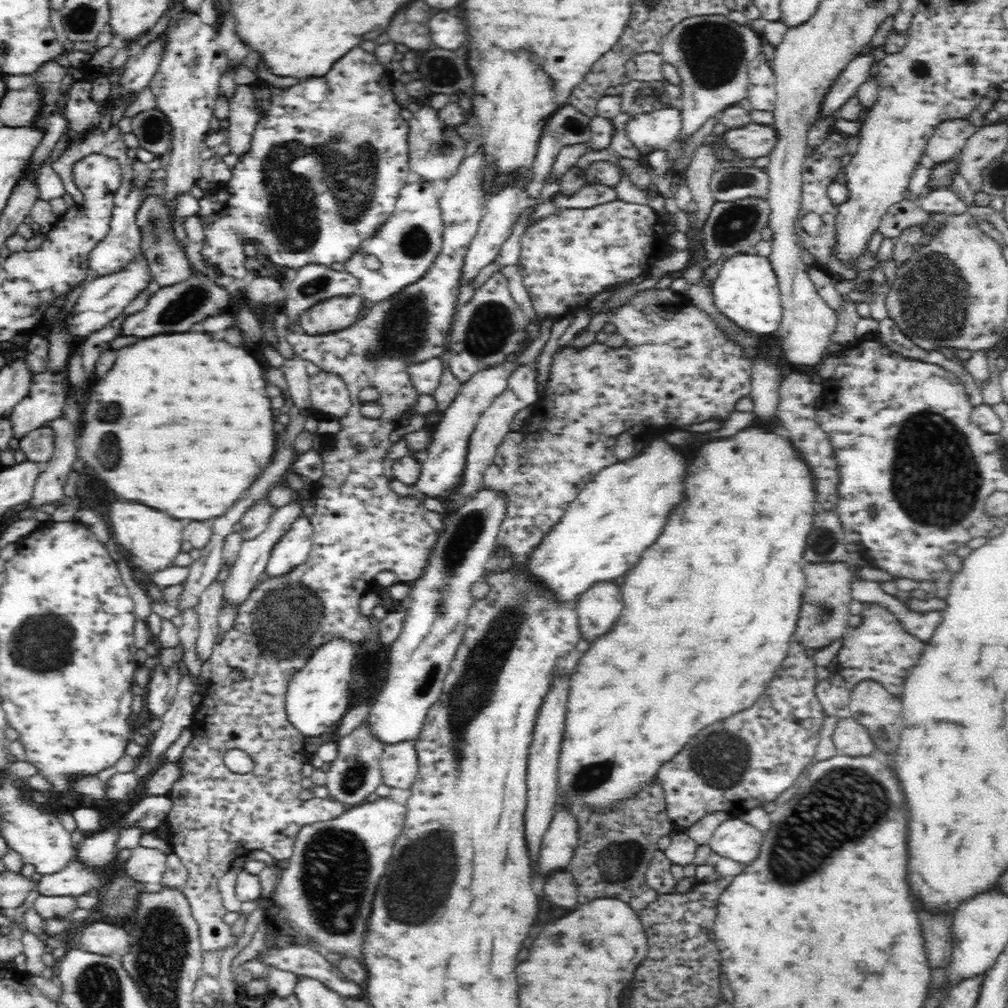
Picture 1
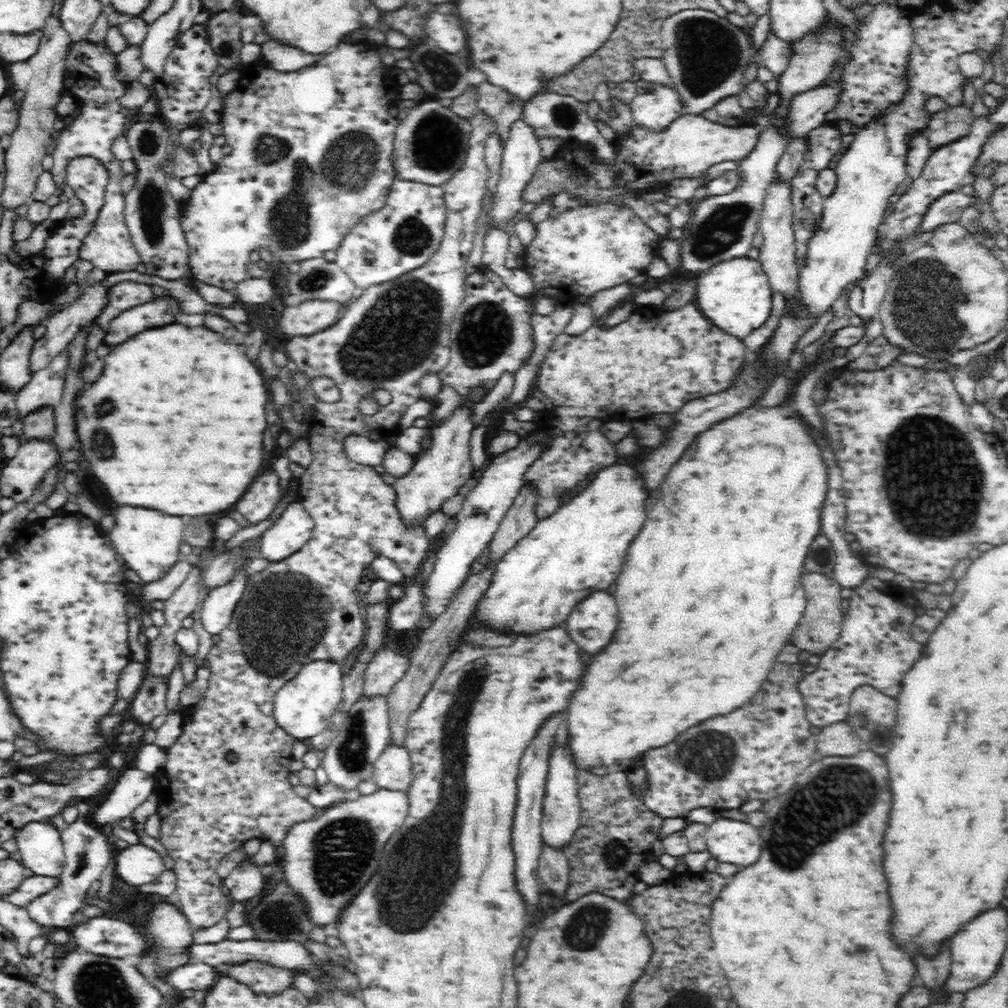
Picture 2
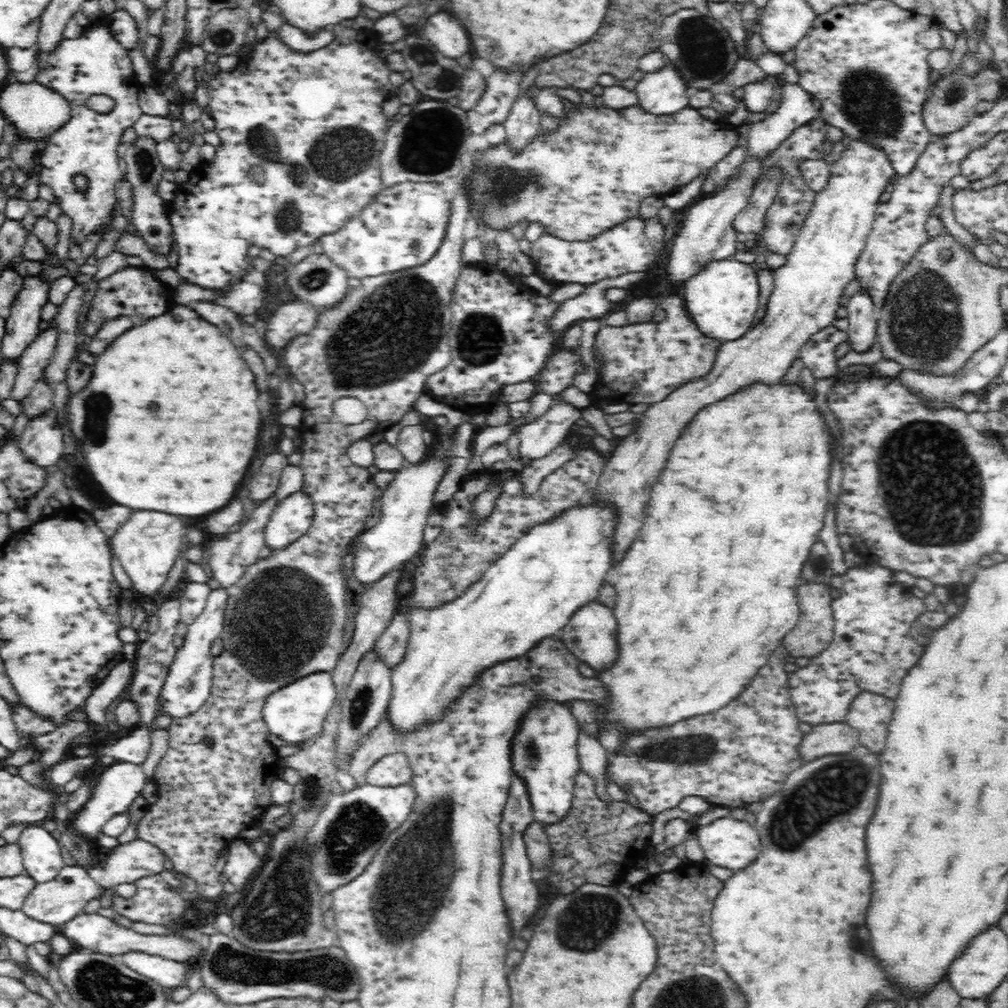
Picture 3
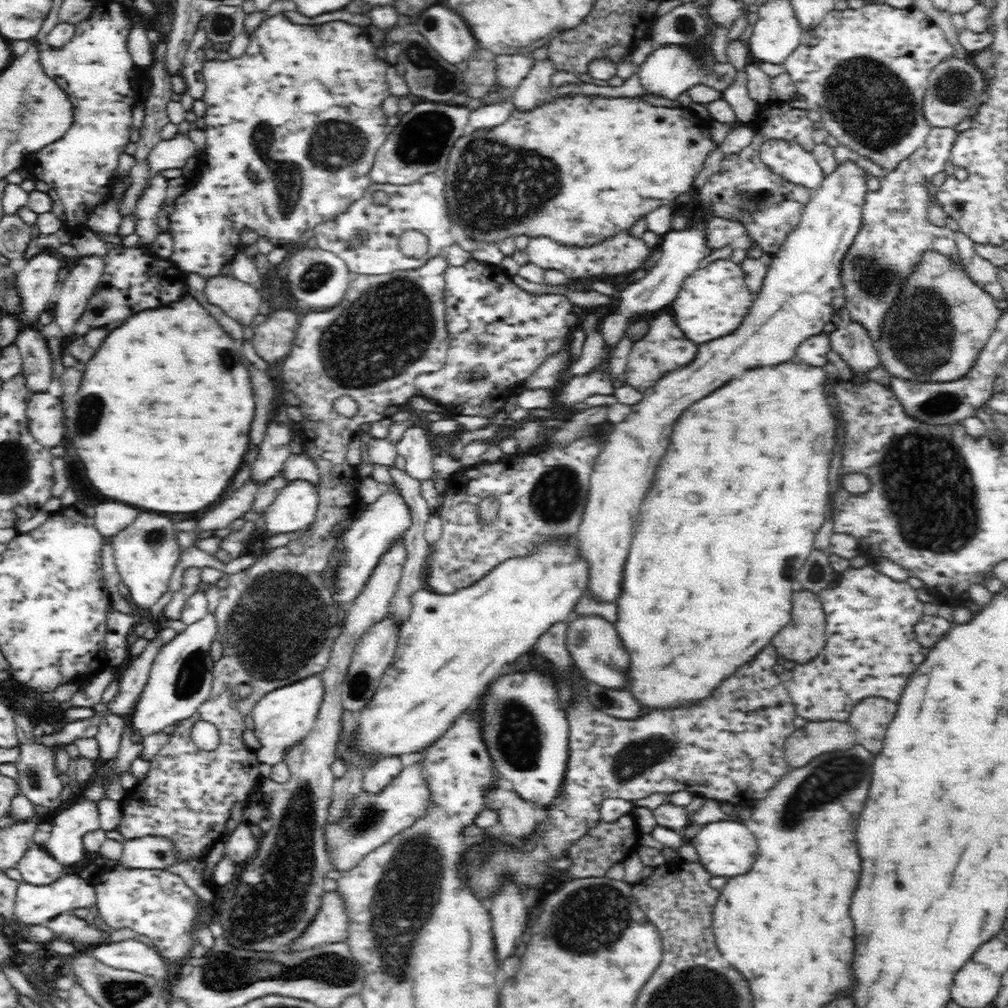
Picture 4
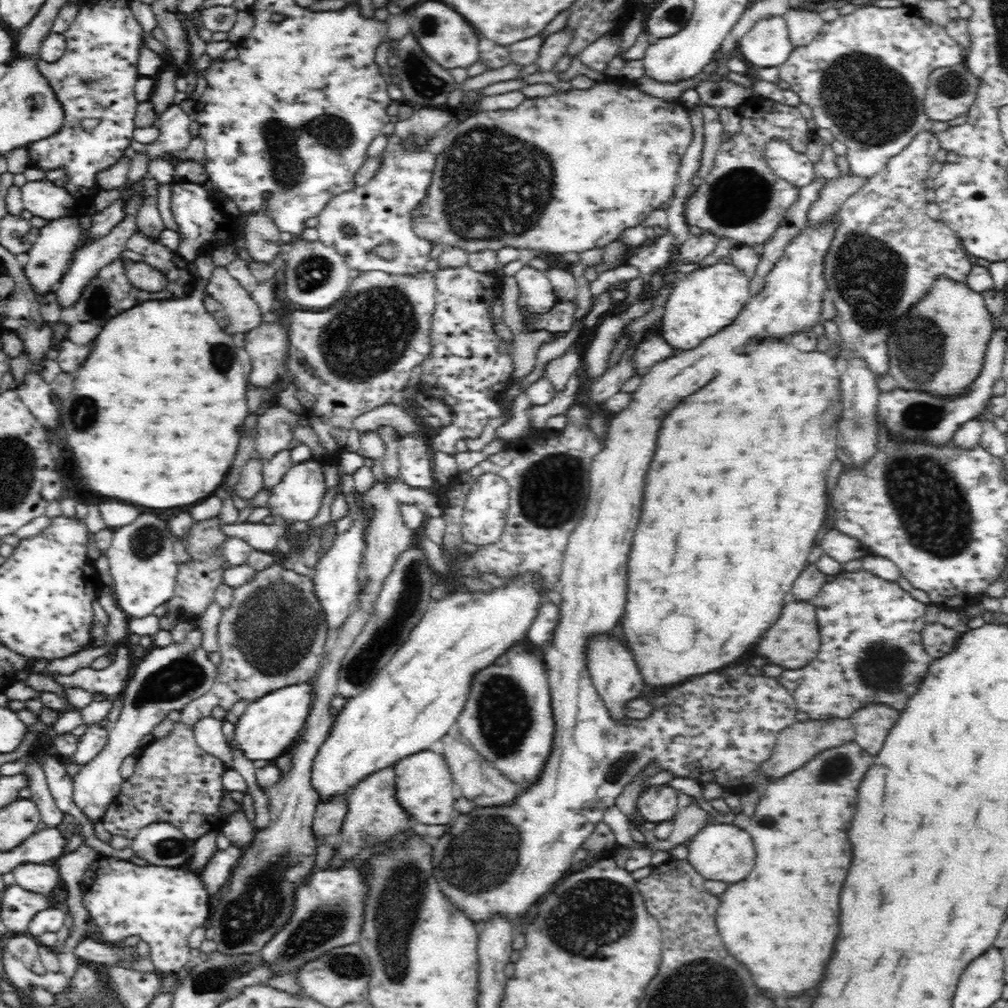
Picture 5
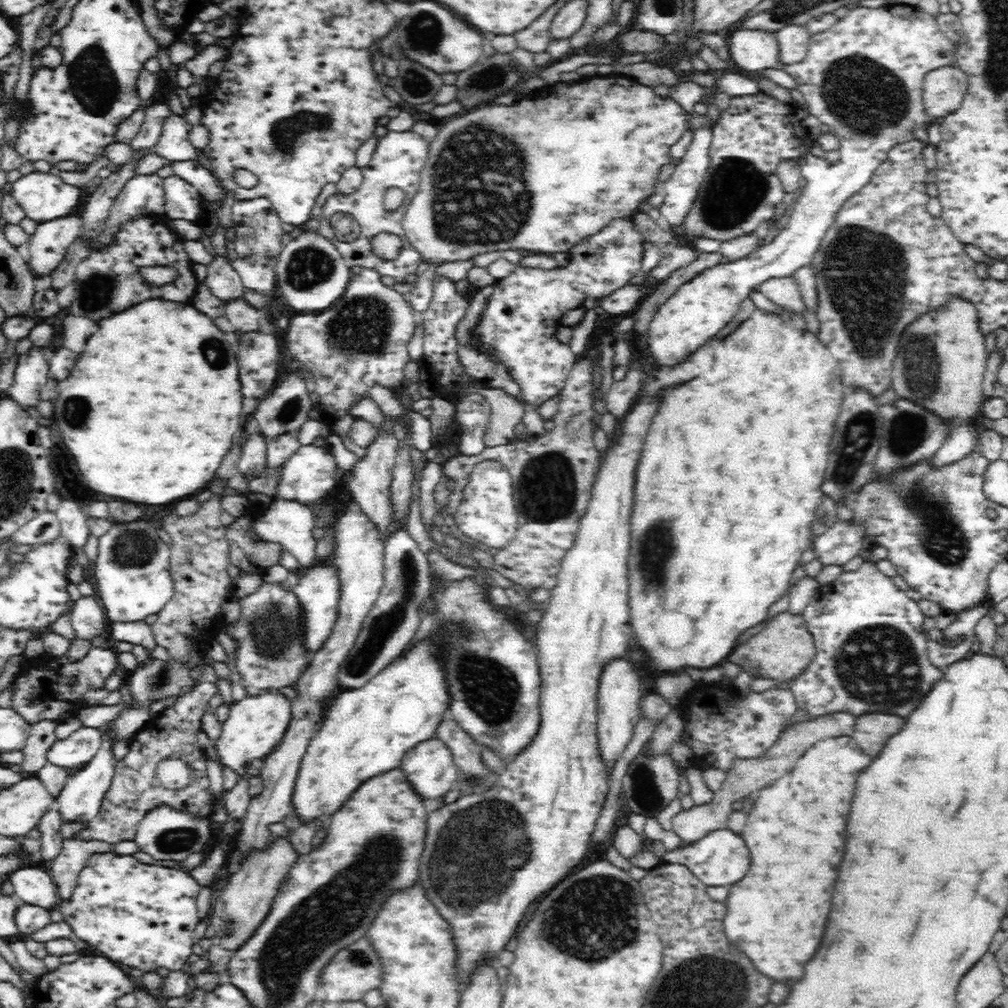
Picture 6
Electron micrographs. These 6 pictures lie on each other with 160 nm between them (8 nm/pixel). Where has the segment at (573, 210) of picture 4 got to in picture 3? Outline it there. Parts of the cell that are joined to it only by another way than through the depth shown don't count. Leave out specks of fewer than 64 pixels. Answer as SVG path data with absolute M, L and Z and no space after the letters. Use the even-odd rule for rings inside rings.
M638 105L624 108L624 110L610 110L605 106L595 107L586 106L582 109L570 109L566 118L557 122L558 128L554 132L548 134L539 133L536 140L522 152L522 154L514 154L510 152L507 144L500 144L494 148L488 148L484 151L475 151L471 154L472 168L466 172L466 176L471 176L472 180L472 214L478 212L478 205L482 205L485 210L483 211L482 223L486 226L493 228L493 230L501 231L512 229L515 224L528 220L529 223L540 222L545 225L545 231L550 232L553 236L562 237L563 240L592 240L602 232L606 232L610 228L614 228L616 224L622 224L628 218L639 217L636 214L640 208L640 201L647 196L664 196L672 190L684 187L693 179L702 176L705 172L716 166L720 160L724 160L730 152L735 151L744 144L744 138L740 132L736 131L736 127L718 125L715 121L704 118L697 109L688 106L676 114L668 116L654 116L644 112Z

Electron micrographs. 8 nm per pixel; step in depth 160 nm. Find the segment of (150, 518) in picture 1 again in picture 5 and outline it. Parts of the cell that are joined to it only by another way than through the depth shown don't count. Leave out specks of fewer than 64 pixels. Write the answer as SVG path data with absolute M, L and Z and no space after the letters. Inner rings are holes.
M140 514L132 524L113 531L110 548L106 552L114 582L112 590L119 608L128 617L142 618L151 615L154 608L175 596L179 571L175 540L168 524L154 514Z

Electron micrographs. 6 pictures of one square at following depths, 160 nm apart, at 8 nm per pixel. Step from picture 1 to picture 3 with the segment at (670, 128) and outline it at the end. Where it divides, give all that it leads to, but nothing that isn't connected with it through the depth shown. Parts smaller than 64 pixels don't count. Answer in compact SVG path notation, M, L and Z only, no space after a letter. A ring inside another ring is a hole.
M669 64L654 73L645 73L633 90L638 106L649 115L668 116L689 106L690 91Z

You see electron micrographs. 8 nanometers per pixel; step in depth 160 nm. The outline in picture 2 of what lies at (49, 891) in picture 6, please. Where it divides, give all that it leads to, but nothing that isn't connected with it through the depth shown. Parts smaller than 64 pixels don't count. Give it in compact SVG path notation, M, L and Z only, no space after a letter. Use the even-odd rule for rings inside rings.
M48 820L27 822L14 834L24 866L38 876L60 877L66 864L60 829Z

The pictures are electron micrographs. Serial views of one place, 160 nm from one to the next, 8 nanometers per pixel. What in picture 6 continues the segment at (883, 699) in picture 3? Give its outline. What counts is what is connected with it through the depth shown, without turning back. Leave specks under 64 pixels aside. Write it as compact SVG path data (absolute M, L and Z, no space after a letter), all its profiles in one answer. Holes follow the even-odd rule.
M880 712L862 714L856 717L852 738L858 748L870 756L876 756L884 748L884 742L904 726L905 720L904 717Z

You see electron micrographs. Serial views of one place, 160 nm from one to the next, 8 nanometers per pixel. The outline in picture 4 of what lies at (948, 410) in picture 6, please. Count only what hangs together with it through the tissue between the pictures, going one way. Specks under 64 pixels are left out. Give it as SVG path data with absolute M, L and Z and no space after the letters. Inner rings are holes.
M935 249L926 250L926 252L922 253L918 264L912 267L912 274L906 278L906 282L904 282L904 286L902 286L902 290L900 290L900 296L894 300L894 306L884 315L879 338L875 340L875 348L879 355L881 367L893 376L899 376L900 378L916 382L958 380L972 368L978 354L980 354L982 348L995 331L998 320L1000 320L1000 316L1002 315L1002 310L996 306L996 299L968 275L962 262L958 262L952 259L952 257L944 255L944 253L937 252Z

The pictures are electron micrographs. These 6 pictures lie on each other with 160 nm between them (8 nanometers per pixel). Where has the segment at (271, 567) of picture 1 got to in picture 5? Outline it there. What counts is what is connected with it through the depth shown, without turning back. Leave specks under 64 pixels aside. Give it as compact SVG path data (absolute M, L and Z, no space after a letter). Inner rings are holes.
M310 460L304 464L293 464L292 468L286 472L282 482L278 486L274 486L270 492L271 516L278 516L285 522L308 522L315 516L318 516L318 510L322 506L322 500L326 493L326 483L323 475L325 463L320 460Z

